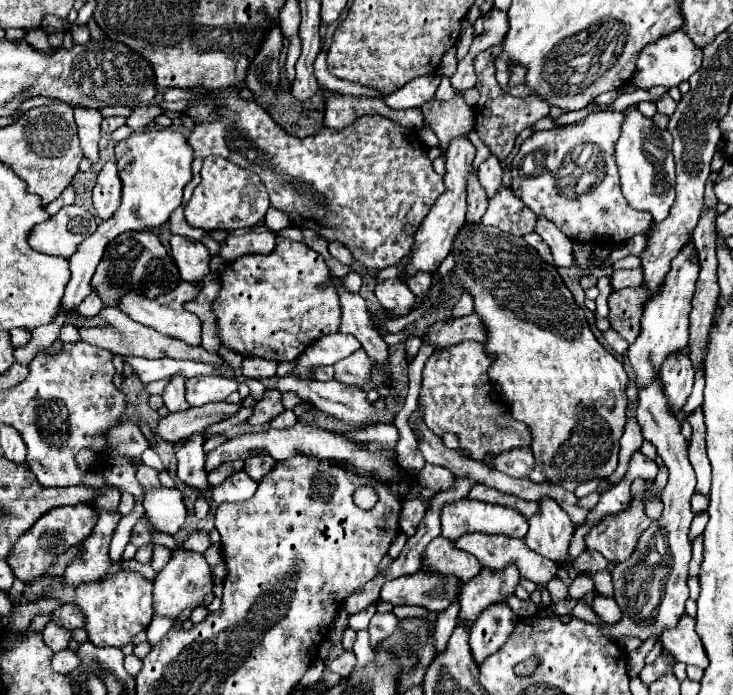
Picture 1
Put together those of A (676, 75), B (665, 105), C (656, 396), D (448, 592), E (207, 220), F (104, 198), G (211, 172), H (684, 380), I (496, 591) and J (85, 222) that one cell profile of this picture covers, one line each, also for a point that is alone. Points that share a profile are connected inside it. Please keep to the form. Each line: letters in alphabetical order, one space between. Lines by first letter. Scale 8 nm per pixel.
A
B
C
D
E G
F
H
I
J

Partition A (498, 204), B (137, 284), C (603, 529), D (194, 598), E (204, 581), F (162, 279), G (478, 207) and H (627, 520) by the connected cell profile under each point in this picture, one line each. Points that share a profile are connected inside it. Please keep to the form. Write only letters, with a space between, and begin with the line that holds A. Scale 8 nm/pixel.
A
B F
C H
D E
G

